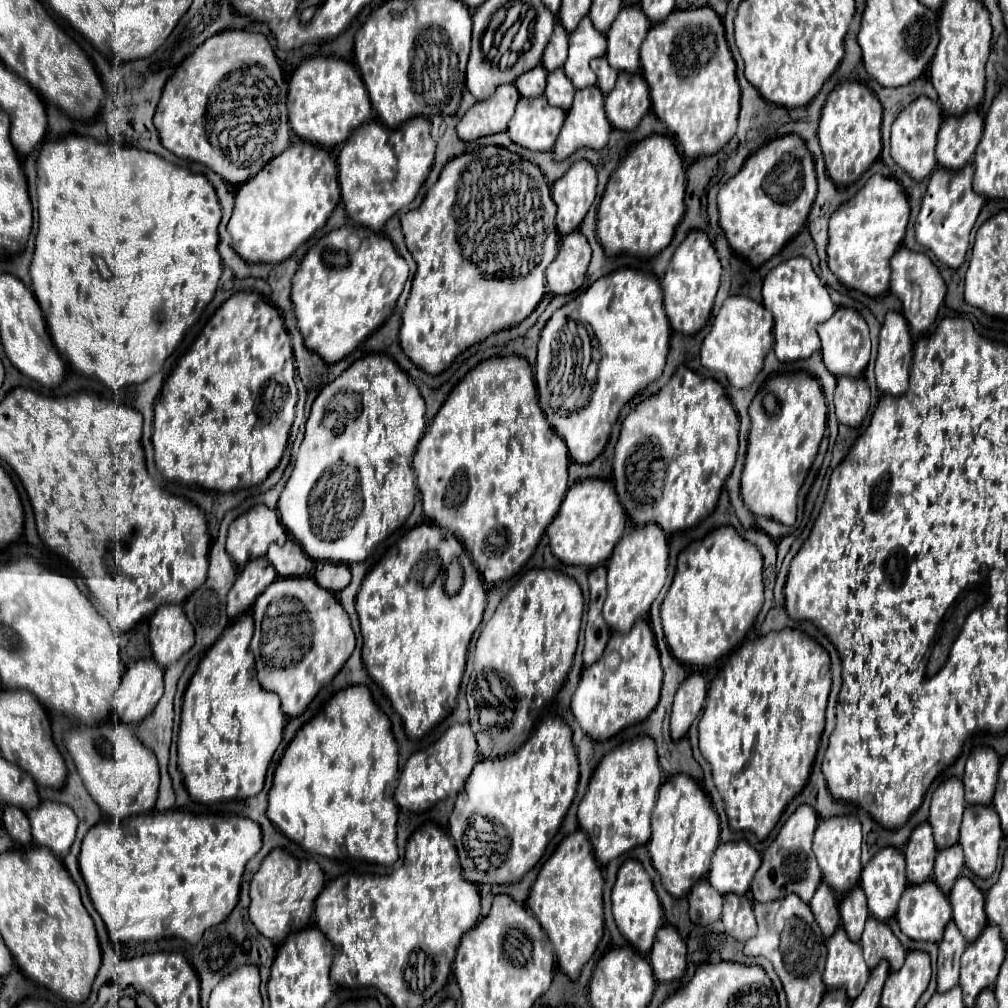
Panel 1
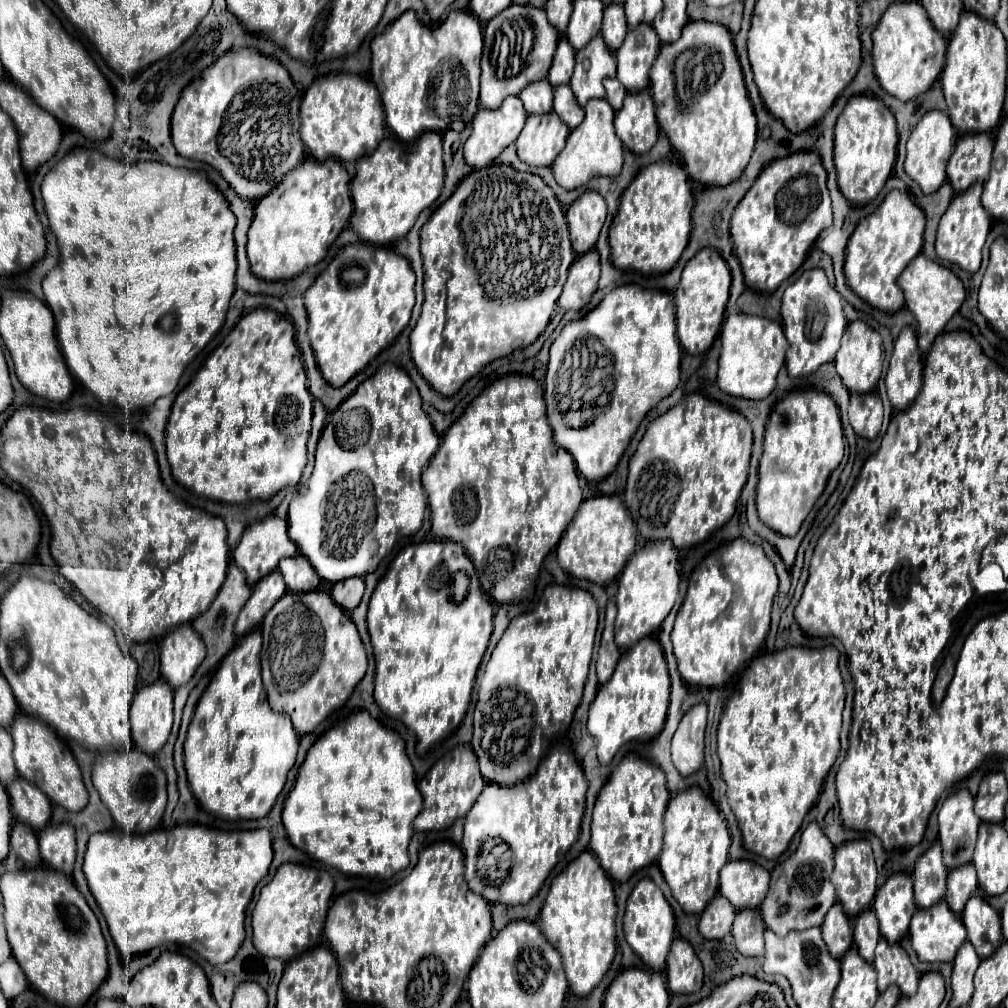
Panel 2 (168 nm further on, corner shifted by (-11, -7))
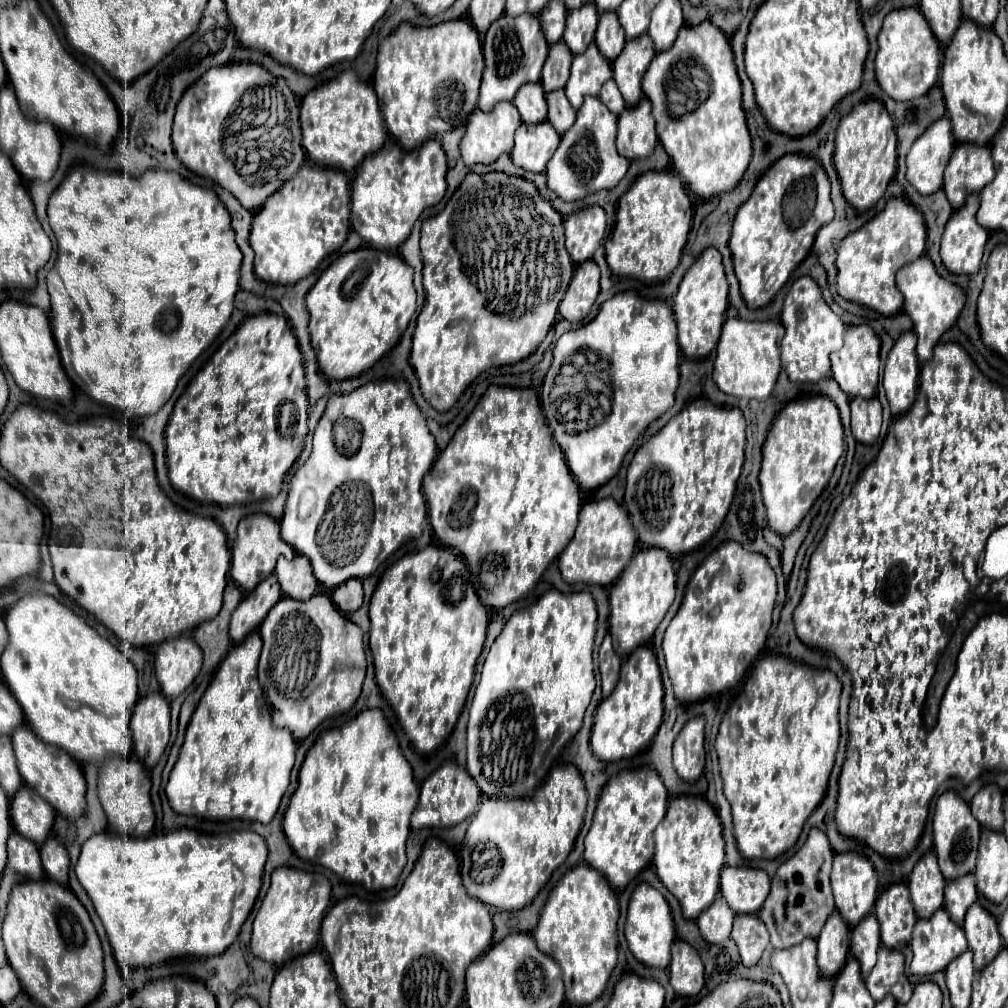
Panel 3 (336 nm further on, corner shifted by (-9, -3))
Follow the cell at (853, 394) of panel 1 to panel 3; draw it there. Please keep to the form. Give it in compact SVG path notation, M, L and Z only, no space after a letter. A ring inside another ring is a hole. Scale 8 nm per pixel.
M853 398L851 400L851 428L855 440L863 444L875 444L881 430L881 404L877 398Z

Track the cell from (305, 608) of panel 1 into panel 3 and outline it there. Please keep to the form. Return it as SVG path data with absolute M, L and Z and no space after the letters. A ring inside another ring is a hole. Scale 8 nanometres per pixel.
M315 594L309 600L281 598L273 612L261 624L263 652L259 660L259 682L269 704L271 720L275 726L285 726L293 732L295 740L307 738L327 716L349 710L361 694L365 678L365 648L363 630L353 624L325 594Z

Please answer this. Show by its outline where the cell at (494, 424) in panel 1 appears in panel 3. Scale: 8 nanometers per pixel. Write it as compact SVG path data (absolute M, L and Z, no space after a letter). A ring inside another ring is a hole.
M489 386L425 476L423 492L435 536L465 558L475 578L477 596L485 606L497 610L525 598L537 586L545 568L573 538L581 510L579 484L573 480L559 444L551 436L533 388Z

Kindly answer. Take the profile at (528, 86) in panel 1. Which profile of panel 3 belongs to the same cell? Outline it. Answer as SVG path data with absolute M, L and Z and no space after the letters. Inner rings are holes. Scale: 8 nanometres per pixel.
M525 84L519 88L513 104L517 106L521 120L527 124L541 124L547 120L547 104L545 92L541 84Z

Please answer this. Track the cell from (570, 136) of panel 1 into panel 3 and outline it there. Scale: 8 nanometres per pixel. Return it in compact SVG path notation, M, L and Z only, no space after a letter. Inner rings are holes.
M587 96L585 104L577 112L573 128L561 136L561 144L547 164L547 188L565 202L583 200L599 190L611 190L619 184L629 168L629 160L619 156L615 148L617 114L613 114L599 98Z

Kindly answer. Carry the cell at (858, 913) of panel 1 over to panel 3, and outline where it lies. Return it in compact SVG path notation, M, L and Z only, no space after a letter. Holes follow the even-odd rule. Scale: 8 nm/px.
M871 914L851 930L851 956L859 960L863 978L871 972L873 964L877 962L879 946L881 946L879 924L877 918Z

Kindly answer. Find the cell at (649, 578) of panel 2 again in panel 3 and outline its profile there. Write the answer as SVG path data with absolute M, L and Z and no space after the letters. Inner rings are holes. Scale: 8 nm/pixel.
M643 548L633 556L629 568L625 568L617 584L611 588L609 634L613 638L613 650L619 656L629 656L633 648L643 646L653 638L655 628L675 600L675 582L673 562L667 552L661 552L661 548Z

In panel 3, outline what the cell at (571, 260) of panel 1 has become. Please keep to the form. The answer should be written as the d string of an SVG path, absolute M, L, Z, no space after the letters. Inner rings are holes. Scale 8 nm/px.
M587 260L585 264L577 266L573 280L567 288L567 294L559 304L561 318L569 322L583 320L591 312L597 294L599 294L599 266L593 260Z

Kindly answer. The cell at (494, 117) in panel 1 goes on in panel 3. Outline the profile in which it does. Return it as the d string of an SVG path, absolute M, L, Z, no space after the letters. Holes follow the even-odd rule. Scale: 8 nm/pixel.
M511 102L497 104L497 108L493 108L493 112L481 112L479 108L475 108L467 120L467 130L459 144L463 164L465 166L493 164L501 154L509 154L513 150L513 134L519 126L521 126L521 118L519 118L517 108Z

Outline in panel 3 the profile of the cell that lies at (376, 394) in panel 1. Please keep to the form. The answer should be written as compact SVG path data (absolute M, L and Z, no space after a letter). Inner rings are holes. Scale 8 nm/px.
M405 380L369 382L351 394L329 398L325 414L315 428L311 456L289 482L289 496L281 518L281 538L297 554L309 558L315 578L327 588L337 588L337 584L349 578L371 576L379 564L407 540L421 536L427 514L421 486L435 456L435 438Z

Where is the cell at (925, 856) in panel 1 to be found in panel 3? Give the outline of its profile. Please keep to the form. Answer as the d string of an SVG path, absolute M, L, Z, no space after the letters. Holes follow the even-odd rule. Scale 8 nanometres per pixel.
M927 852L913 868L909 876L909 894L919 918L933 916L935 910L943 908L943 888L945 878L937 868L935 852Z

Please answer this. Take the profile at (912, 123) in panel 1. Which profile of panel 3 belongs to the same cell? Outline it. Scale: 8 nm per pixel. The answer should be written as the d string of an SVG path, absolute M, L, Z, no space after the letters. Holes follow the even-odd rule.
M947 118L931 124L917 138L917 142L913 142L907 154L907 180L921 196L935 194L943 188L943 172L951 158L953 146L955 140Z

